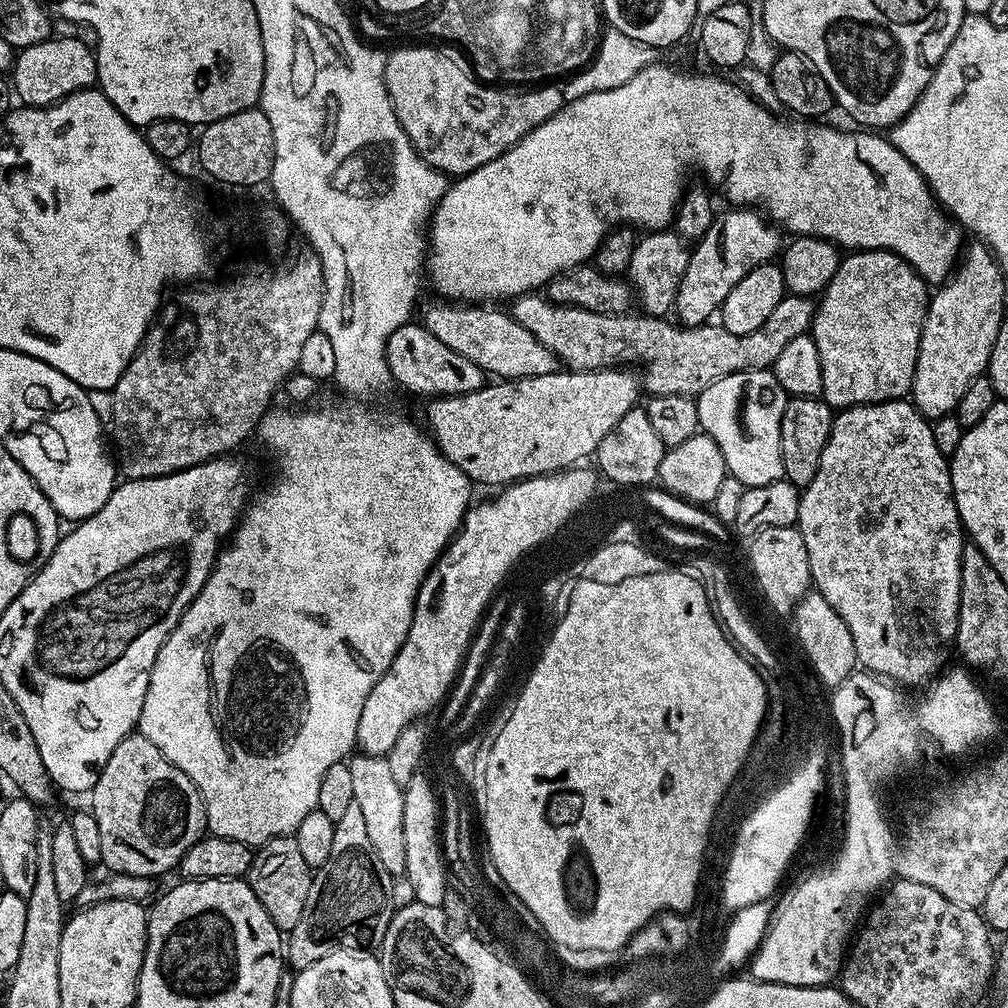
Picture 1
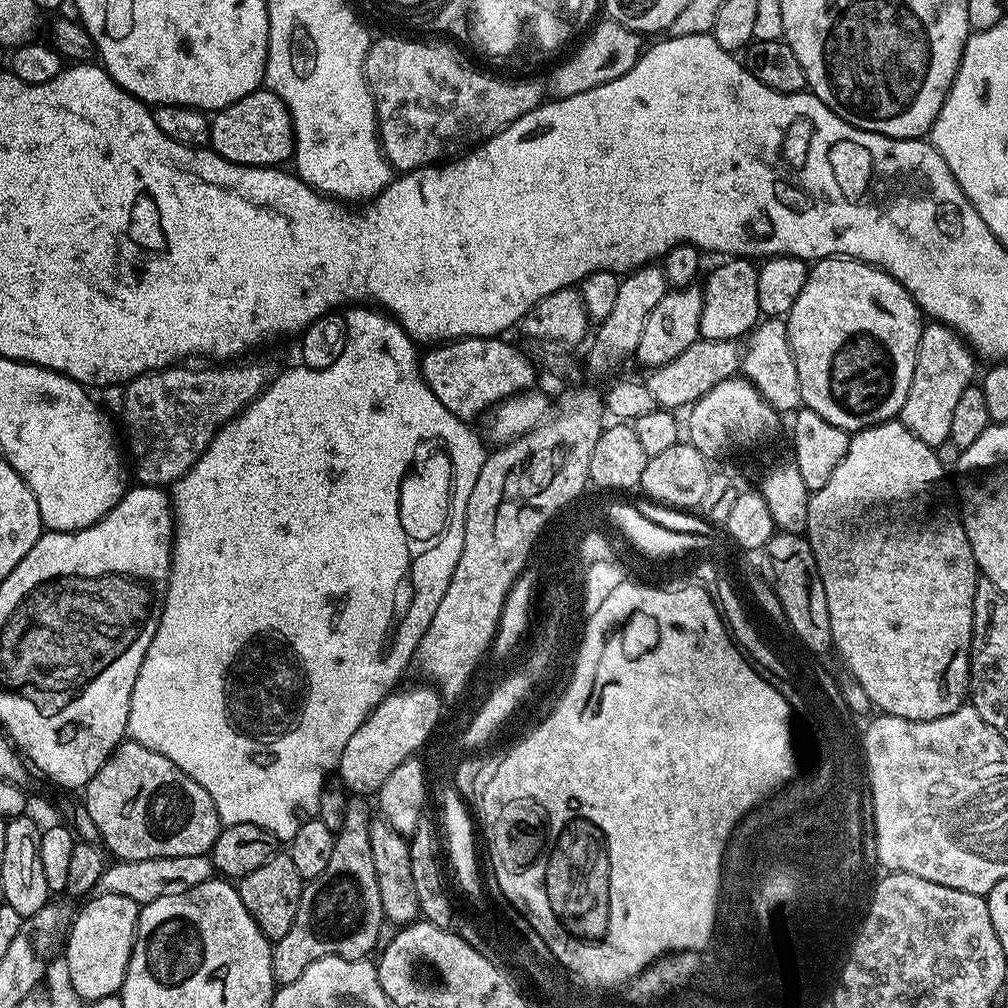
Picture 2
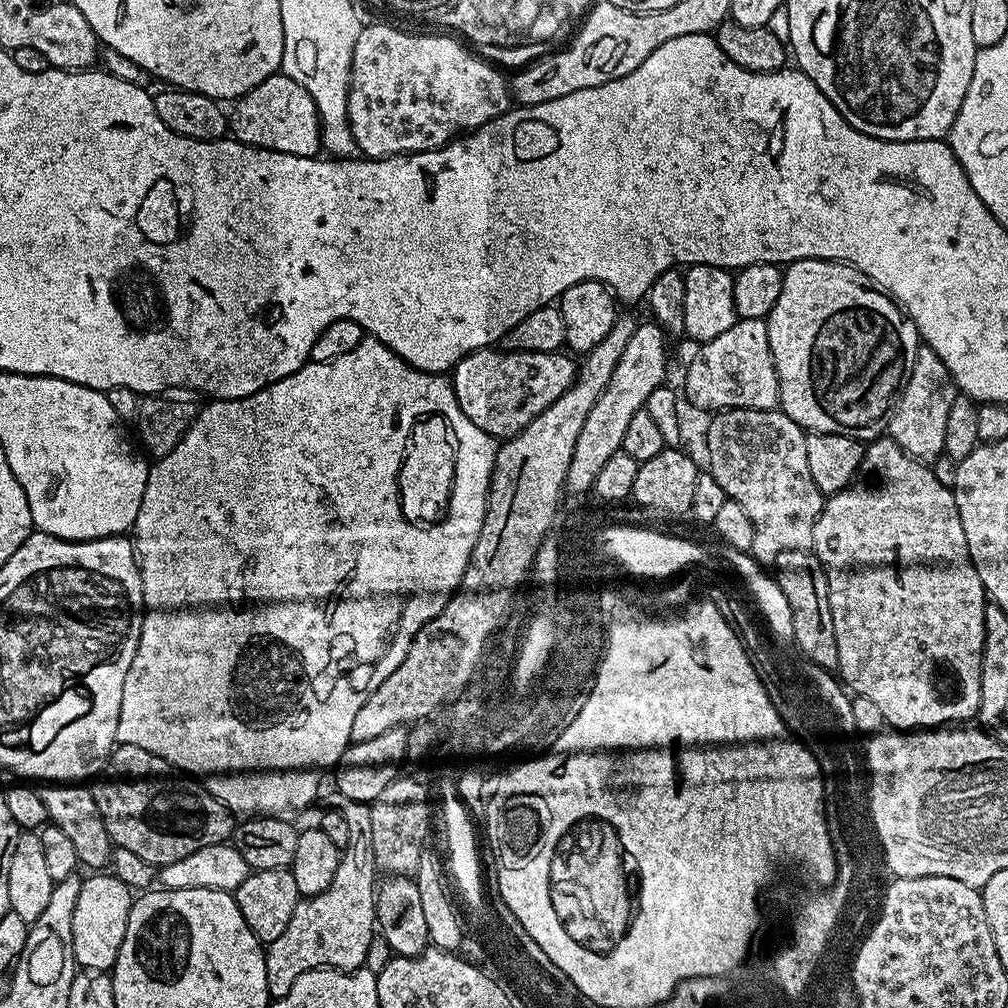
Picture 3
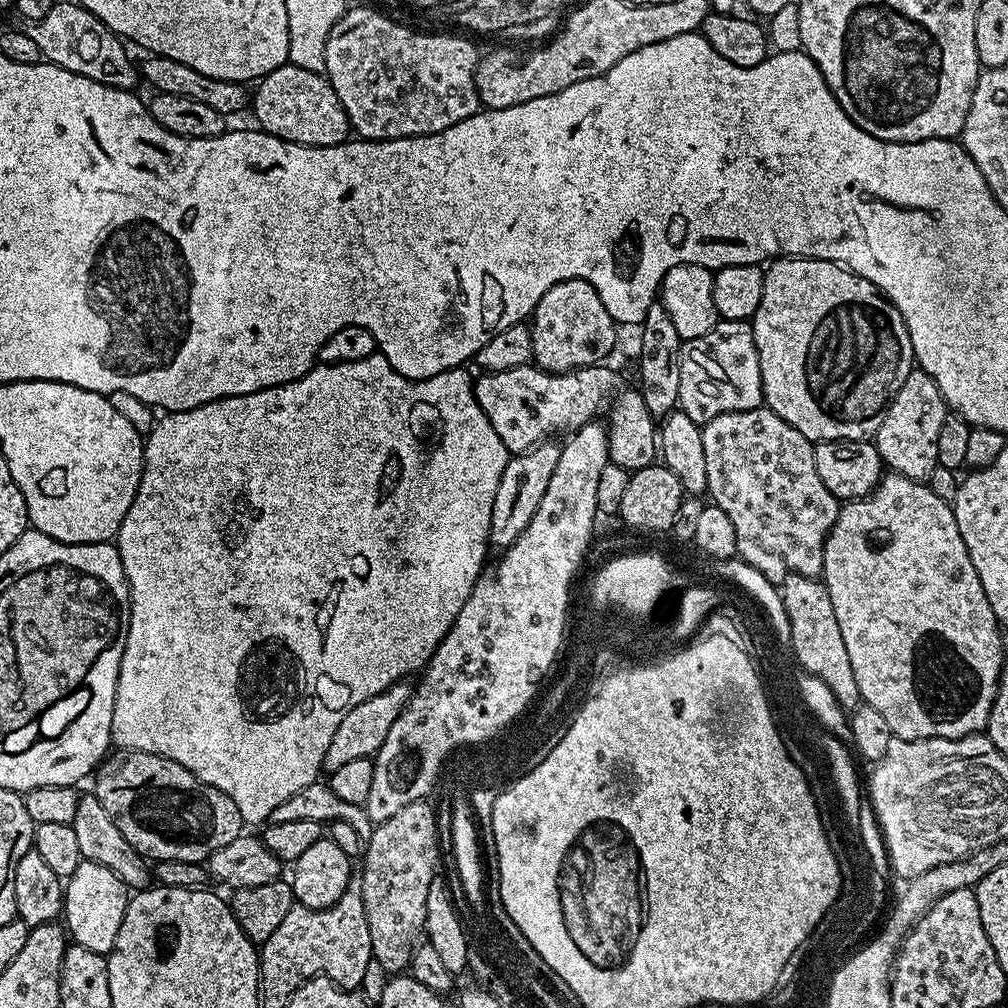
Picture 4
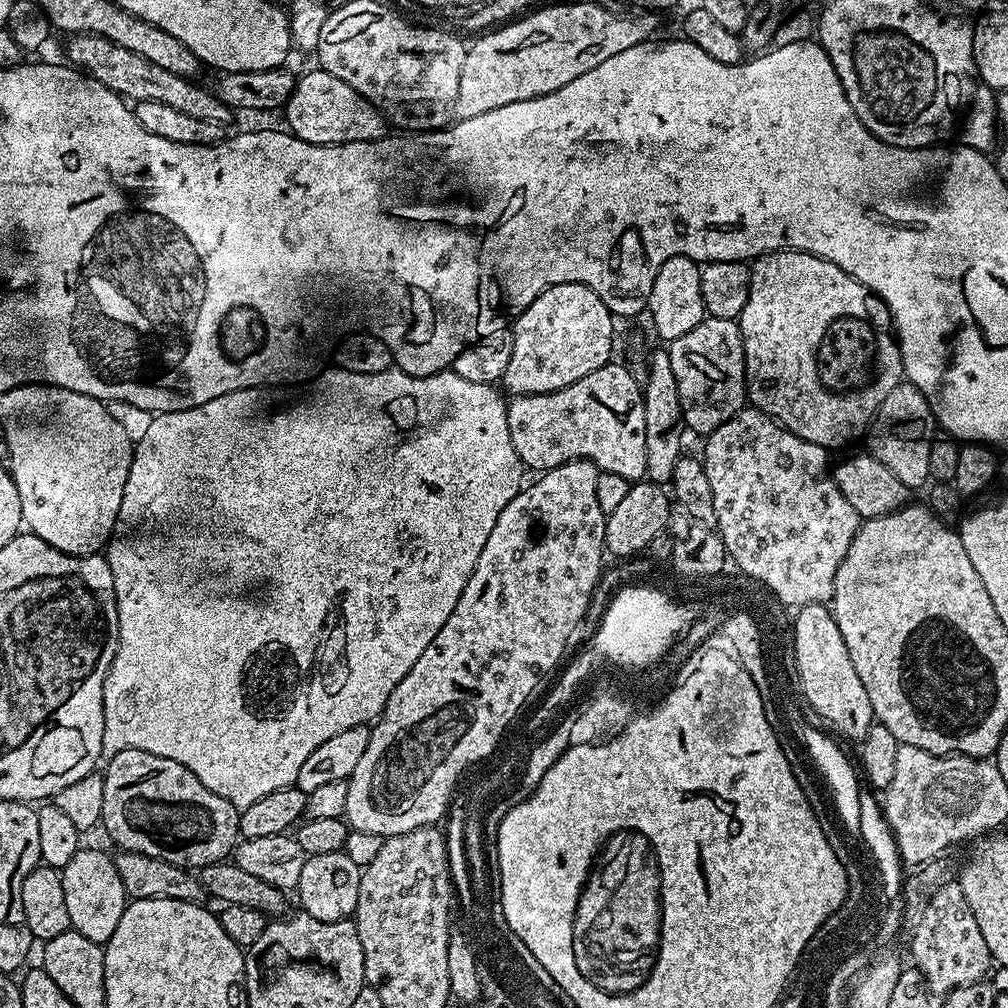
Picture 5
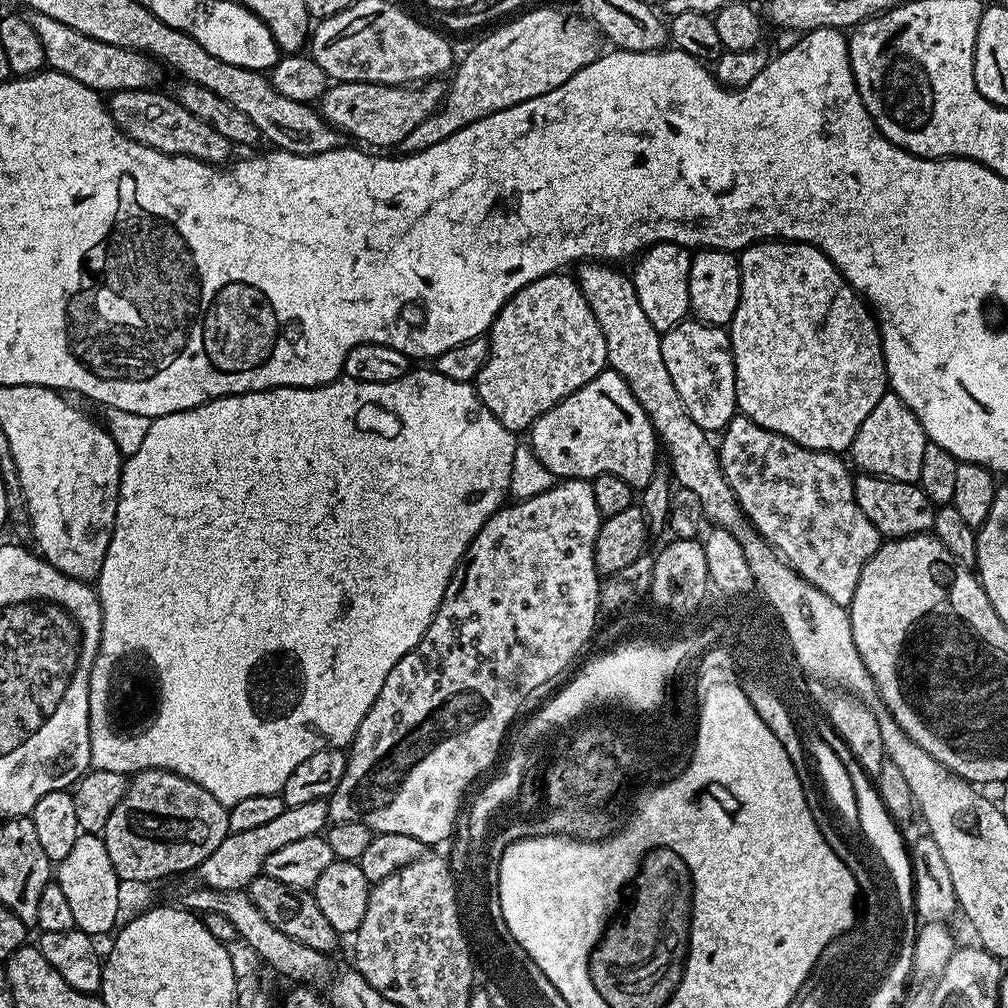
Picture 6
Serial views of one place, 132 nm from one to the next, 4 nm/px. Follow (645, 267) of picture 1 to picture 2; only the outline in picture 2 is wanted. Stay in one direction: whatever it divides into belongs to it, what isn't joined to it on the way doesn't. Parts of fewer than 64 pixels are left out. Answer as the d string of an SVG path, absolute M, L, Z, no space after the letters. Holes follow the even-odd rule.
M659 263L645 264L642 268L634 268L621 279L618 286L618 299L605 320L599 321L596 341L592 344L592 353L588 360L596 368L608 368L620 359L635 353L638 338L642 338L642 330L646 327L646 318L658 302L670 291L670 285L663 267Z

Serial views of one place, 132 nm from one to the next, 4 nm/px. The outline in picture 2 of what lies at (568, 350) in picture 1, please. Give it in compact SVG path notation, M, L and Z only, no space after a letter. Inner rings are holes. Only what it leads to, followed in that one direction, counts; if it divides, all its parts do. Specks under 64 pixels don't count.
M695 340L689 348L682 350L678 358L666 362L661 368L651 369L652 376L646 380L646 385L654 394L657 405L669 410L691 406L702 399L712 387L723 380L735 377L742 368L742 348L734 340Z

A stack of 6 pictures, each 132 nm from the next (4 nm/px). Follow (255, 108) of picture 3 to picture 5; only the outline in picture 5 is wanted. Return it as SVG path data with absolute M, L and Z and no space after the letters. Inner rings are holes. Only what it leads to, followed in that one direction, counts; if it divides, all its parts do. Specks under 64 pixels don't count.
M323 70L308 72L297 79L282 115L288 119L287 131L311 144L345 144L382 140L386 135L386 121L377 108L354 86L346 86L342 78Z

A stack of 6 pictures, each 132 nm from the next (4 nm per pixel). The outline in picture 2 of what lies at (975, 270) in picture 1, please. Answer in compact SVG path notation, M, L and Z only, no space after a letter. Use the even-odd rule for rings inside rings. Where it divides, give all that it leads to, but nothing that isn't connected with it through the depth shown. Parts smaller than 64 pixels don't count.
M928 322L921 327L918 350L914 362L914 378L910 378L910 390L898 419L926 446L936 448L950 440L950 425L958 397L977 379L977 357L968 343L953 328L939 322Z

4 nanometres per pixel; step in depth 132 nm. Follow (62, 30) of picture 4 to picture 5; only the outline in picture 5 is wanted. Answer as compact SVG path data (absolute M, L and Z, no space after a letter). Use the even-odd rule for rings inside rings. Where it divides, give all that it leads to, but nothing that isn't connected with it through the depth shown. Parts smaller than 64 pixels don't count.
M81 32L67 37L68 57L67 63L73 68L79 68L88 76L92 76L102 86L114 90L120 96L132 102L153 100L162 102L166 106L174 106L174 110L182 110L182 114L190 114L190 118L202 118L204 122L231 125L233 109L228 108L216 96L215 91L202 88L187 76L170 74L170 70L162 70L150 58L142 58L142 54L134 54L134 50L126 50L126 46L118 46L118 42L110 42L110 38Z

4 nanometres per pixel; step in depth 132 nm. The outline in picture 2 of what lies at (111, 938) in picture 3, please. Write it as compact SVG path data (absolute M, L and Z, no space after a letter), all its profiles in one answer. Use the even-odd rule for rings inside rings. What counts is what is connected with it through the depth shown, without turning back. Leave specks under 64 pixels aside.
M105 892L93 895L81 904L84 905L81 906L76 921L73 924L71 921L67 929L62 953L64 952L64 960L68 963L68 980L72 983L73 990L81 996L81 1001L87 1002L119 993L126 978L141 905L136 904L134 898L122 898L122 894Z

